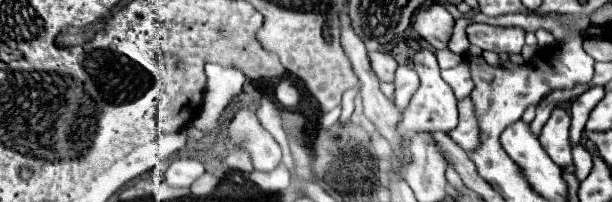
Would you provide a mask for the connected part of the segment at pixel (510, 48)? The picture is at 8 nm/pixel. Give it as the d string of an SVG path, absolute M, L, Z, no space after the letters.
M473 24L473 36L469 36L469 42L481 50L491 50L497 54L519 54L525 44L525 32L523 28Z

